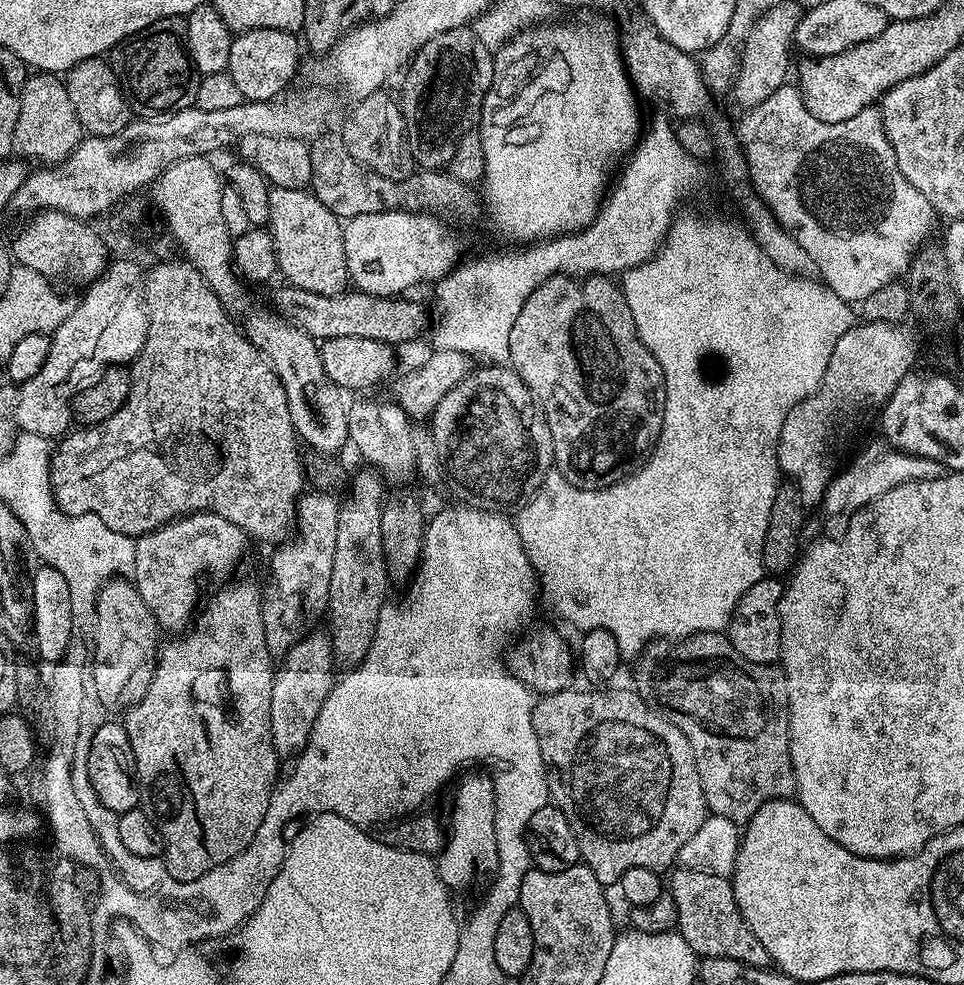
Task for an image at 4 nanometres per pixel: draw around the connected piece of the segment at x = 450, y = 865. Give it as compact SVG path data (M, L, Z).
M470 774L468 778L463 777L459 784L460 786L456 790L456 794L454 796L454 800L452 802L452 808L450 810L450 826L448 825L448 835L445 841L444 847L441 849L437 859L437 868L439 870L439 876L442 878L445 885L449 887L449 889L456 890L456 888L462 888L468 885L476 876L478 872L489 872L497 865L498 858L497 858L497 842L496 842L496 835L494 834L494 826L496 825L497 818L496 818L496 793L495 793L495 783L491 777L487 775L484 776L472 776L476 774Z

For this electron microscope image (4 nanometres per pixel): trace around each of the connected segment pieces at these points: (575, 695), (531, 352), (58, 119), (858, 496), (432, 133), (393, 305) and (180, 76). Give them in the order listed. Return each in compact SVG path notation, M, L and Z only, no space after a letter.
M635 691L549 692L537 699L532 711L534 734L547 765L551 803L566 814L570 830L578 838L581 861L605 886L619 885L626 870L634 866L663 873L677 863L682 846L709 815L696 759L686 734L662 718Z
M597 274L579 280L559 275L544 280L526 298L508 339L510 367L532 391L550 426L555 471L579 488L605 488L632 475L655 448L664 417L662 366L636 333L621 285L608 278Z
M36 72L29 75L20 92L20 109L18 122L14 126L13 153L25 161L37 160L40 166L61 164L82 139L82 129L78 122L78 114L74 114L74 106L70 102L70 94L66 94L64 80L51 72Z
M887 442L872 444L864 448L848 464L848 469L837 471L824 495L822 511L828 516L847 518L860 508L865 508L874 498L902 486L902 482L911 480L932 480L941 475L942 466L933 460L921 456L911 456L909 452L899 452Z
M468 26L445 30L443 34L434 34L430 42L426 42L416 51L403 73L404 93L398 96L398 103L400 113L404 116L408 155L421 169L447 169L450 158L454 158L458 142L466 133L473 131L474 125L480 119L482 102L492 85L495 65L493 49L487 48L478 39L478 34L474 34Z
M284 284L278 289L271 304L273 309L298 325L313 340L323 342L332 338L359 337L377 339L378 342L399 346L415 336L425 335L430 324L430 312L416 300L375 296L359 290L345 290L336 296L311 293L302 288Z
M179 16L162 18L112 49L110 63L120 80L120 90L133 109L141 108L144 114L163 114L195 105L200 76L188 56L184 26L185 21Z

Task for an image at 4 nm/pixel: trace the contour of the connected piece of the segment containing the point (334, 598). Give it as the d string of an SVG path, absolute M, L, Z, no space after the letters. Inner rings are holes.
M367 466L361 469L361 477L351 477L348 497L343 497L340 505L338 542L334 542L334 570L330 574L330 594L326 609L332 659L337 665L344 664L343 666L355 666L364 660L376 633L378 614L389 599L390 577L382 550L380 517L386 499L386 484L379 472Z

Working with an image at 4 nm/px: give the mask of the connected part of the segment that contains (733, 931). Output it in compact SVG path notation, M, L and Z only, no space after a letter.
M677 867L672 874L670 894L678 910L676 928L680 936L686 938L697 957L730 958L746 966L759 968L767 968L772 964L770 954L766 954L766 946L762 946L762 942L754 938L754 930L750 930L748 923L742 918L729 877L702 874L702 870L682 867Z

